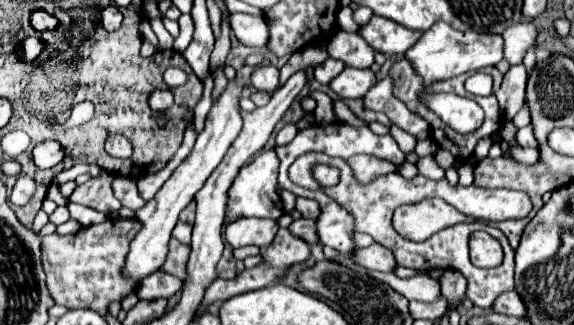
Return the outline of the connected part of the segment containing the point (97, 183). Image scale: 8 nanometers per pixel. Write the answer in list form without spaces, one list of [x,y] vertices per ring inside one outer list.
[[[103,170],[99,176],[89,178],[85,184],[77,186],[75,192],[69,196],[69,200],[95,208],[99,212],[117,212],[122,205],[113,196],[113,188],[111,188],[113,180],[115,180],[113,174]]]

